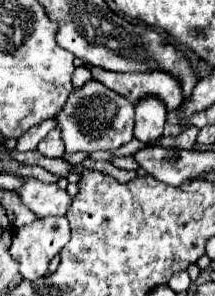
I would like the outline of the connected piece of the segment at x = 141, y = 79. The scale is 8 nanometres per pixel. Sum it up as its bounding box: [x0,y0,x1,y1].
[91,67,183,113]

